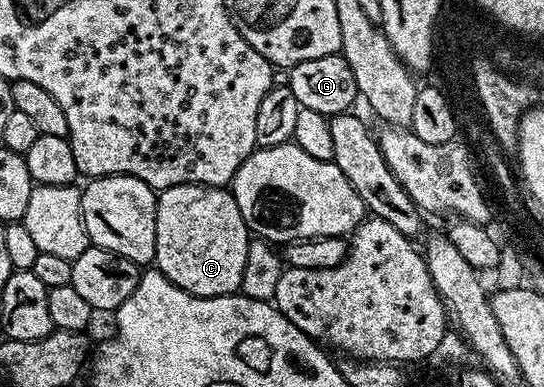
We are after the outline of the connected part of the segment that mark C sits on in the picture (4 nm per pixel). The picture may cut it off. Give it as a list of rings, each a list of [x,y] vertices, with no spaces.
[[[183,184],[163,189],[156,198],[155,267],[191,296],[230,296],[239,289],[250,233],[227,187]]]

